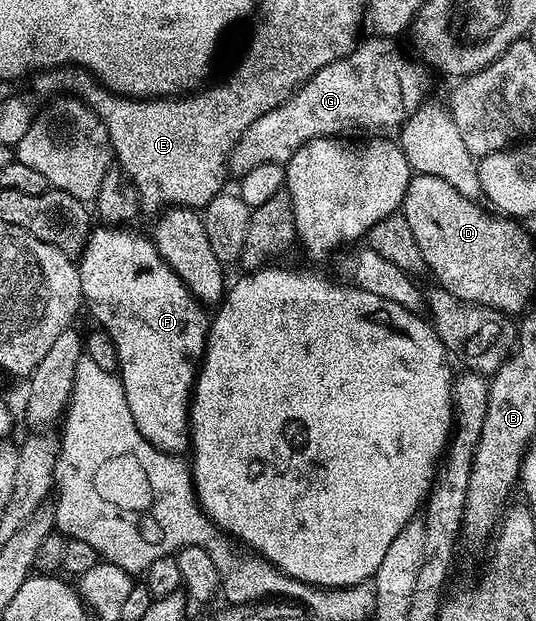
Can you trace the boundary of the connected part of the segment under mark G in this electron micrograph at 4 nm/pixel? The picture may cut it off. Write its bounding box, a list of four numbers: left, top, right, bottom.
[227,35,430,178]

